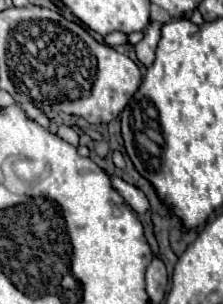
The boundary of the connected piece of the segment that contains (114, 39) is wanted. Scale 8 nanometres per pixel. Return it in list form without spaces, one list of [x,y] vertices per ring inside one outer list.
[[[115,31],[105,36],[104,42],[111,47],[118,48],[128,44],[128,36],[122,32]]]

